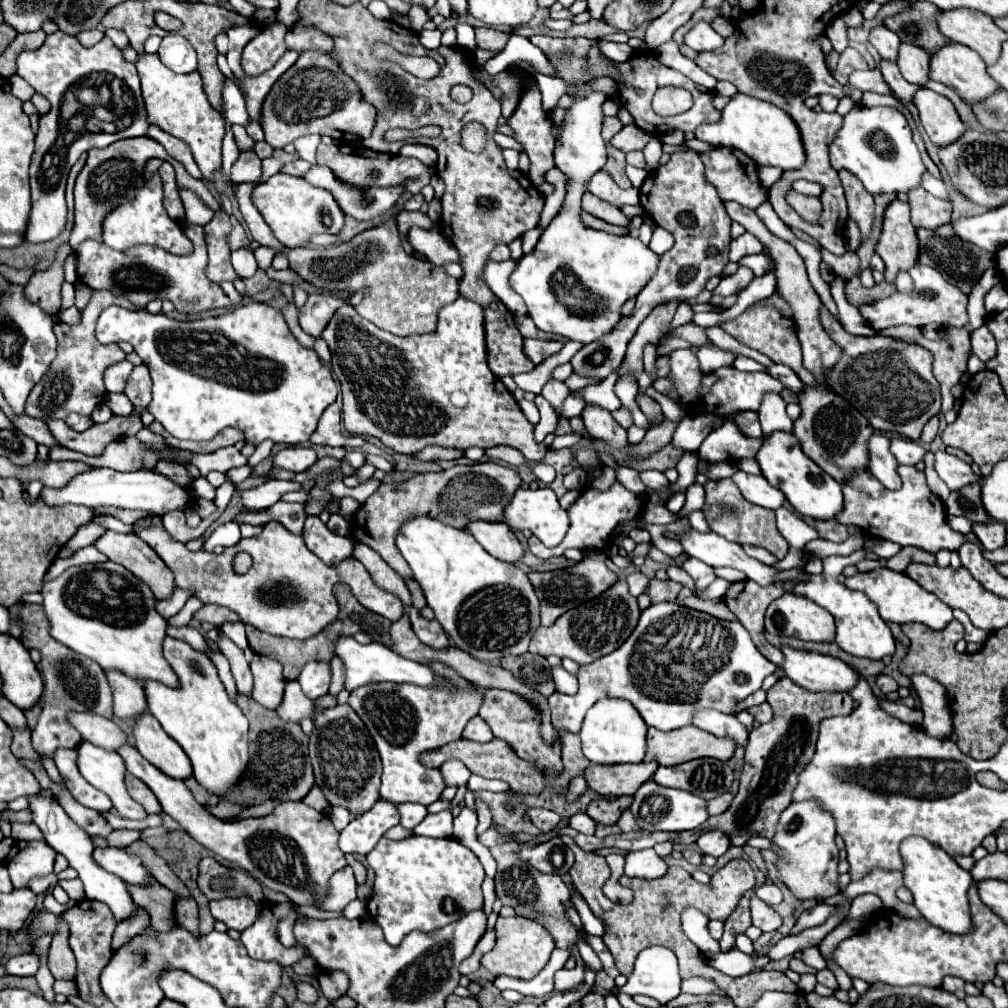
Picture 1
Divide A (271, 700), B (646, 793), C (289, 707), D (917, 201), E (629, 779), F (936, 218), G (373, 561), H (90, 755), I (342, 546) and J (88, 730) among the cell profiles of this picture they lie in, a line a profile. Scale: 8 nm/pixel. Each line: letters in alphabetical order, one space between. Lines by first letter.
A
B
C
D F
E
G
H
I
J

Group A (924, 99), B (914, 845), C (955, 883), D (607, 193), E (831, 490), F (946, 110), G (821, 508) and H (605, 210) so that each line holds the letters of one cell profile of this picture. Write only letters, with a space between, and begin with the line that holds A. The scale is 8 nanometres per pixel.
A F
B C
D
E G
H

